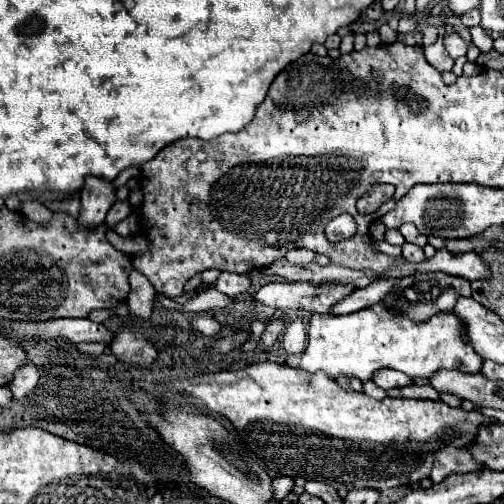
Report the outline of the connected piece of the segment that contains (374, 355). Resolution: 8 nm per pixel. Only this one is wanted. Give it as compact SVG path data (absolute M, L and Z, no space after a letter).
M383 303L349 315L311 315L301 369L311 373L321 369L331 379L339 373L347 373L361 381L369 381L371 375L383 367L397 369L409 377L431 377L439 369L479 373L483 359L475 353L465 323L453 311L441 311L423 323L395 315Z

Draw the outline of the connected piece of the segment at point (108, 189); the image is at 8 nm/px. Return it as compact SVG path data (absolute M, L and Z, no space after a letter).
M87 177L79 197L81 197L81 215L79 223L81 225L101 225L105 221L107 211L111 205L117 201L115 197L115 187L111 181L103 181L99 177Z

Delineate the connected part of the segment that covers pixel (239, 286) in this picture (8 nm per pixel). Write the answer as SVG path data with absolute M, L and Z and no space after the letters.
M221 273L221 277L215 283L217 291L229 295L229 297L237 297L241 293L247 293L251 289L251 279L249 275L235 275L235 273Z

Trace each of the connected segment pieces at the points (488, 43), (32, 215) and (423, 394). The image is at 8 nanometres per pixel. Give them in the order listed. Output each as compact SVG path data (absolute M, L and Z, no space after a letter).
M480 26L471 27L469 31L473 44L479 48L481 52L486 53L493 49L493 40Z
M23 201L21 203L21 213L27 217L27 219L31 219L31 221L35 221L35 223L45 223L53 213L45 207L45 205L41 205L39 201Z
M407 385L407 387L399 387L399 397L407 397L407 399L439 399L439 393L431 387L431 385Z

